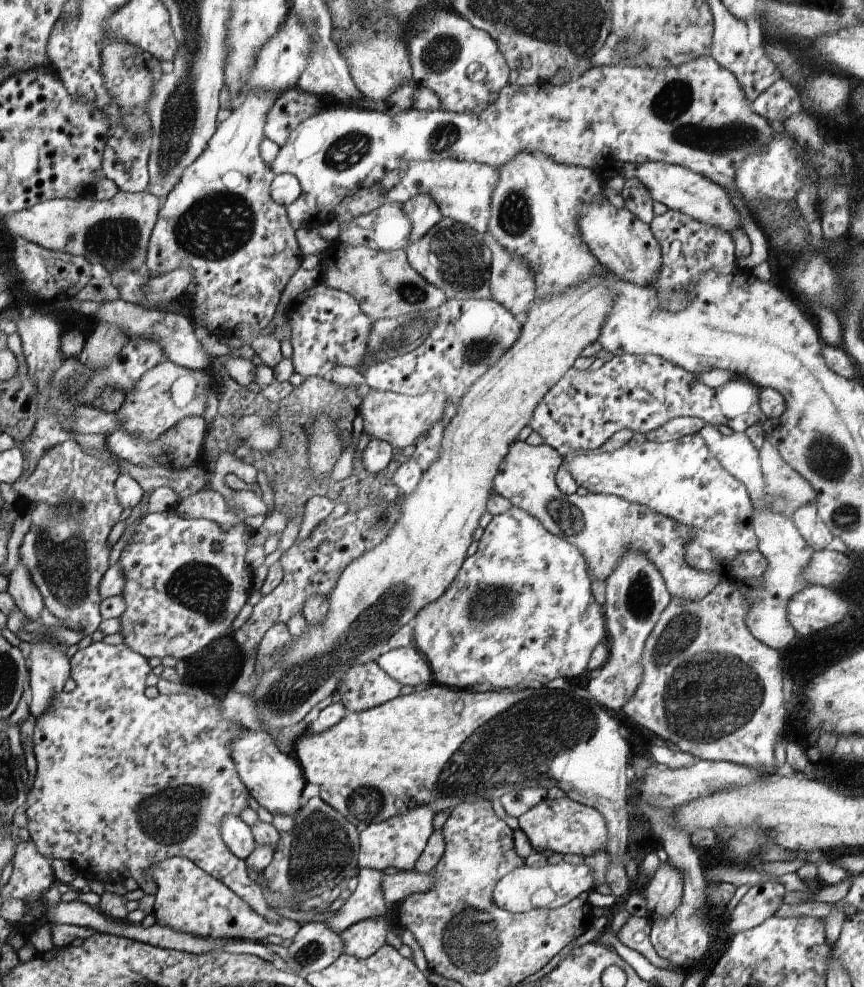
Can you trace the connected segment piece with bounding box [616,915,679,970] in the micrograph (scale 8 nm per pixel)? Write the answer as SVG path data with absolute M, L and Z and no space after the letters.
M630 915L616 936L622 944L642 954L655 967L672 970L679 969L676 964L672 964L669 960L663 959L654 950L651 943L651 923L648 919Z

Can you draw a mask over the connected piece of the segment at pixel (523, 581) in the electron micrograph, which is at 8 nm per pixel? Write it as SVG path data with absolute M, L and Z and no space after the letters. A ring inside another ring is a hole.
M511 506L506 512L493 516L490 524L484 529L484 534L479 540L478 549L474 554L468 556L459 570L454 584L448 588L438 600L426 605L422 612L416 617L416 625L413 634L414 646L416 646L426 657L431 665L431 670L435 671L436 684L446 685L453 689L478 689L486 688L492 690L504 690L520 686L520 684L530 684L530 682L540 682L546 685L554 678L562 678L572 681L574 676L582 674L586 670L586 664L590 664L591 654L596 645L599 645L606 638L607 622L604 622L601 604L596 604L592 598L592 588L590 588L590 574L583 554L579 547L569 543L566 539L553 535L546 530L542 523L534 518L528 511L520 507Z

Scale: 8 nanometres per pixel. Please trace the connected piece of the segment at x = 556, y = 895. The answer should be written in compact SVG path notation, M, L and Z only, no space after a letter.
M560 862L557 865L540 867L521 866L508 873L497 883L493 901L504 910L512 913L523 913L537 907L559 909L574 901L582 892L593 890L593 870L587 864L571 865Z

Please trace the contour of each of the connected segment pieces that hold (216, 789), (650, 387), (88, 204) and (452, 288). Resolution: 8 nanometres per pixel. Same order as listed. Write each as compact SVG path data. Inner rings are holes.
M102 641L92 643L88 647L77 651L74 656L71 657L69 663L71 666L71 677L74 679L74 682L76 682L76 688L74 688L74 690L69 693L62 691L57 697L55 697L53 703L51 704L51 707L45 713L43 713L41 717L34 719L35 727L33 734L33 751L35 754L35 759L37 760L37 772L34 778L32 789L28 790L27 799L25 800L25 804L22 810L28 817L27 829L29 830L29 834L31 836L30 838L35 844L35 847L40 851L40 854L43 854L49 861L53 861L56 859L67 860L68 862L73 863L80 872L85 873L85 875L87 875L91 880L100 881L101 883L116 883L120 882L120 878L134 878L134 880L136 880L136 882L138 883L139 888L142 890L143 894L152 896L154 896L158 892L158 886L147 876L147 870L152 865L156 864L157 862L163 861L164 859L170 857L186 857L189 858L192 862L195 862L199 867L203 867L203 869L207 871L208 874L211 874L217 879L220 879L226 886L231 887L232 892L235 892L237 895L239 895L240 898L245 899L252 906L252 908L264 918L276 921L280 917L282 917L276 912L274 912L274 910L269 910L267 908L268 902L265 898L265 892L263 891L263 887L261 887L258 882L256 882L255 880L251 880L248 877L247 863L244 859L241 859L239 856L232 854L230 847L226 844L226 842L224 842L224 838L222 837L221 832L221 825L229 815L239 817L244 809L246 809L247 807L250 808L248 806L248 798L251 797L251 794L247 789L247 786L244 784L243 779L240 778L236 762L234 762L232 758L233 748L231 746L235 742L235 739L238 739L245 732L245 727L243 727L236 720L228 720L222 717L220 712L222 700L219 697L212 695L211 693L208 693L201 688L193 687L192 685L190 685L191 689L188 692L180 692L173 695L158 695L156 698L146 698L146 696L144 696L144 688L146 688L146 676L150 674L150 666L148 666L148 660L146 660L146 657L144 655L138 654L135 650L132 650L123 642L119 645L107 645Z
M623 354L592 372L572 367L543 398L528 425L563 458L592 451L622 429L646 434L676 417L698 417L744 433L765 418L759 401L761 390L740 376L717 389L708 388L692 372L661 356Z
M144 190L131 193L118 191L108 200L96 200L90 194L75 194L61 199L52 199L38 203L34 207L27 208L24 212L14 213L10 217L2 218L4 228L16 240L26 238L28 241L38 243L45 249L64 251L72 256L83 256L91 264L102 264L108 272L112 273L119 268L127 268L131 271L146 271L147 254L155 225L158 224L158 210L160 199Z
M443 217L426 237L406 248L408 262L432 286L444 291L448 299L490 299L488 290L491 272L491 250L484 242L483 233L471 226ZM474 262L474 264L472 264ZM474 270L474 272L472 272Z

